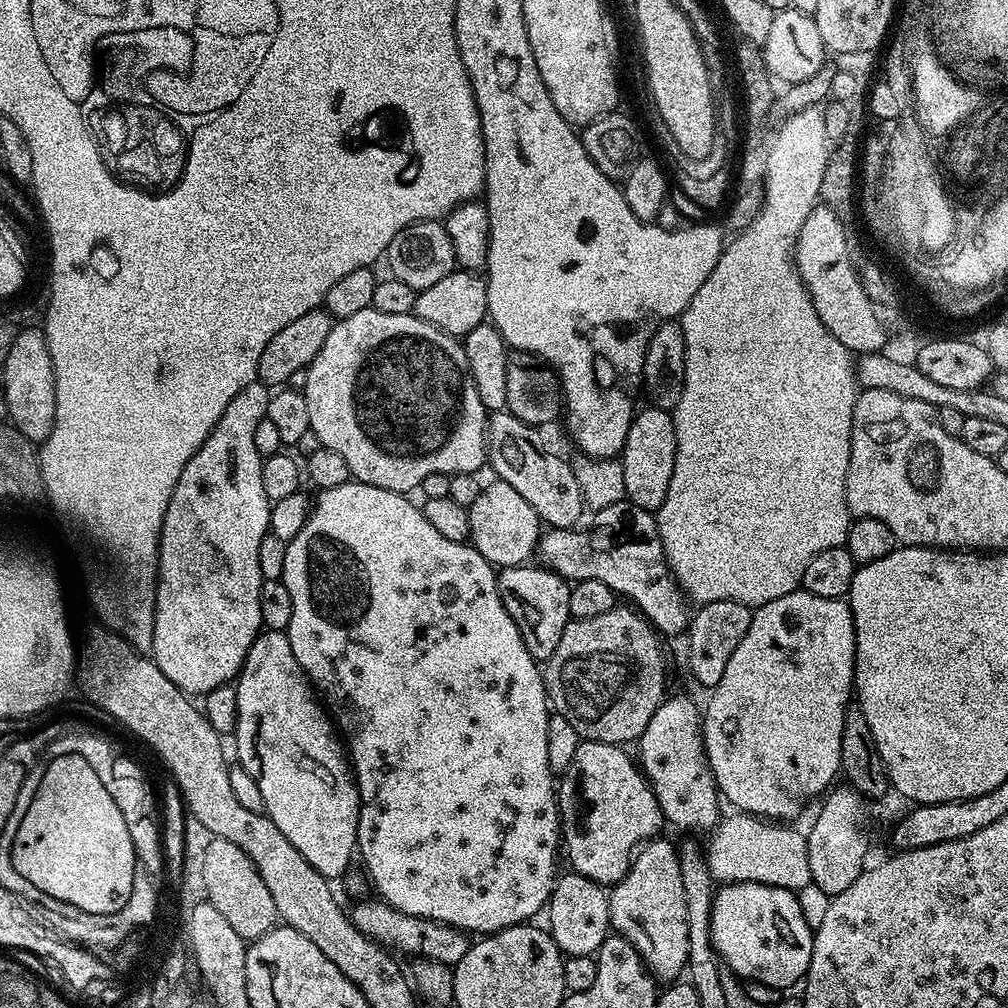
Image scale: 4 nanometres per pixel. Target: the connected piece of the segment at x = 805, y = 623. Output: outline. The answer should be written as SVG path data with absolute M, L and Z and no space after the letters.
M797 590L790 594L782 594L782 598L774 598L774 602L766 602L761 608L755 609L752 614L752 621L750 622L750 630L746 630L746 634L742 638L742 642L738 642L738 647L734 649L734 654L730 654L730 662L726 662L726 670L722 673L722 682L718 682L715 688L711 689L708 700L708 708L703 709L702 719L704 722L704 752L708 755L708 764L712 768L712 773L716 779L716 786L720 789L720 795L725 801L728 800L733 804L733 809L739 810L741 813L748 813L751 816L759 818L767 818L772 822L788 822L791 816L796 816L812 799L823 797L825 793L833 787L834 781L832 779L838 776L840 772L840 755L842 754L842 722L846 710L850 706L850 697L854 692L854 677L856 674L856 627L854 626L854 618L852 617L852 610L848 606L847 599L841 598L835 600L834 598L822 598L818 594L810 594L803 590Z

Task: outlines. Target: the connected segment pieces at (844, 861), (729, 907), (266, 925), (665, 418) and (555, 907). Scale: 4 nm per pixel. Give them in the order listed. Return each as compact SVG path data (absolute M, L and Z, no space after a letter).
M844 782L833 787L831 791L823 797L824 805L820 808L820 813L816 816L816 821L812 824L812 829L806 832L808 849L807 861L810 864L810 880L816 884L819 890L824 891L828 897L842 894L842 890L847 890L857 878L864 873L868 860L868 832L864 829L864 823L868 820L869 801L851 784Z
M752 881L725 883L712 898L710 934L712 947L722 964L745 981L756 980L760 984L768 985L769 989L776 990L788 988L791 984L799 985L808 975L814 929L806 924L795 891Z
M217 836L210 842L210 850L206 850L206 900L218 908L243 938L255 938L263 932L277 927L278 917L274 898L270 898L270 890L259 882L254 882L252 859L248 857L234 842L226 842L226 838Z
M651 406L642 408L633 415L632 425L626 434L624 451L618 459L622 466L622 478L626 482L624 495L627 500L655 513L666 498L666 490L670 490L676 457L676 431L671 411Z
M575 874L561 875L557 879L552 896L546 905L546 917L548 916L547 931L551 932L554 942L565 957L590 956L599 952L602 942L610 934L610 914L608 913L608 892L605 885L587 880L585 876Z

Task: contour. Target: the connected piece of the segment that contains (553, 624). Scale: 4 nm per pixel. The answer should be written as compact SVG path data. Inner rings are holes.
M543 566L529 567L527 570L504 570L497 575L498 592L502 606L512 613L514 622L526 642L526 650L538 662L547 662L562 638L570 619L570 590L572 584L556 572L549 572ZM528 571L529 572L524 572ZM516 604L520 609L516 609Z

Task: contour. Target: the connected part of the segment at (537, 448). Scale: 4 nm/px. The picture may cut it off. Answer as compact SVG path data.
M507 410L491 413L488 422L490 468L492 464L495 475L514 486L514 490L518 490L518 494L522 494L522 498L526 498L526 502L534 506L534 510L548 528L575 529L581 523L580 515L586 512L578 478L569 461L564 461L558 453L543 448L536 441L536 432L533 425L524 424Z

